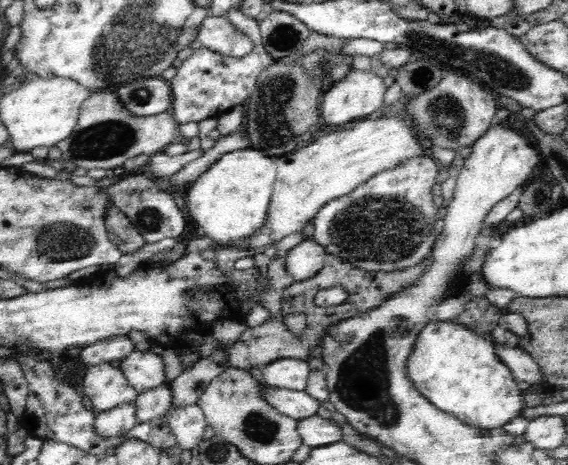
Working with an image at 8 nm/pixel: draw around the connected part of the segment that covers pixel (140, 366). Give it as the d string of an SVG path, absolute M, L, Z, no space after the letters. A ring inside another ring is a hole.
M149 350L132 352L121 361L119 367L138 394L166 383L166 370L164 370L162 356Z

